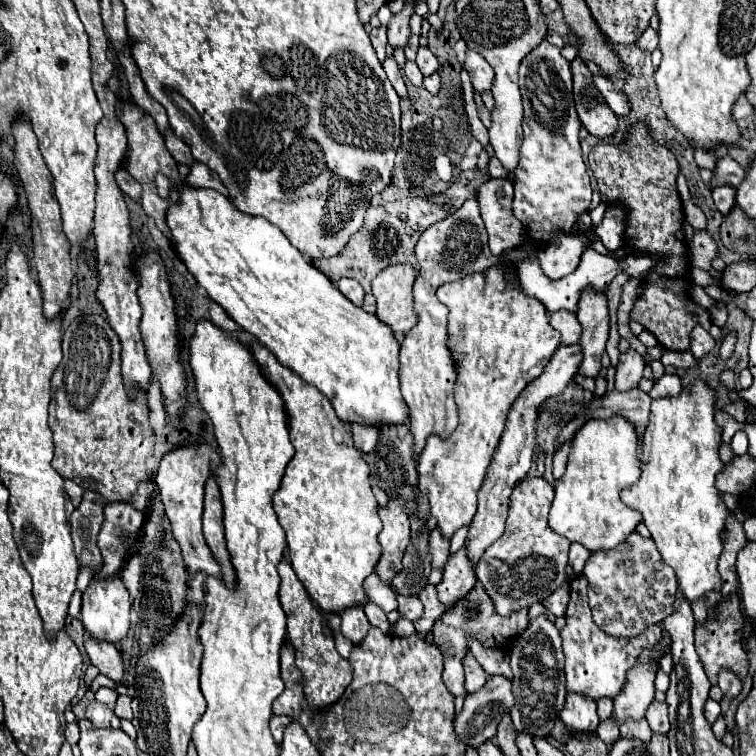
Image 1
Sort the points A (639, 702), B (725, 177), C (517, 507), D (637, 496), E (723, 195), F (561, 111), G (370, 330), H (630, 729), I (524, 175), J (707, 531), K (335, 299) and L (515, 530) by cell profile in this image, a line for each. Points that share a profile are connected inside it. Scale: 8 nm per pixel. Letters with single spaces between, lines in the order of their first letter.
A
B
C L
D J
E
F I
G K
H

